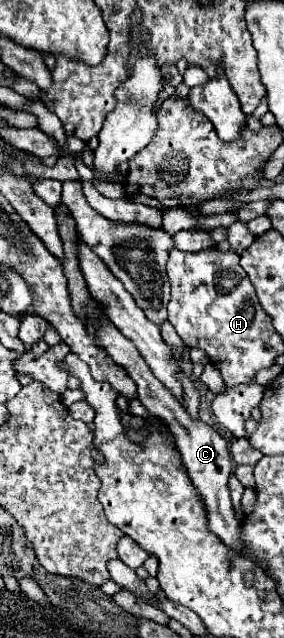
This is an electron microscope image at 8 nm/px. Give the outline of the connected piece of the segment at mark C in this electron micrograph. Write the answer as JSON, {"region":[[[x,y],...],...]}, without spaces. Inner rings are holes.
{"region":[[[107,322],[105,326],[101,326],[101,332],[99,332],[99,342],[101,346],[107,350],[107,354],[117,362],[121,364],[127,374],[135,380],[137,384],[137,394],[139,394],[139,400],[141,404],[153,412],[155,416],[159,416],[161,420],[165,420],[171,428],[171,432],[175,434],[175,440],[177,440],[177,448],[183,456],[183,462],[189,470],[189,476],[193,480],[193,484],[197,486],[197,490],[203,494],[205,498],[205,506],[207,506],[207,512],[209,512],[209,528],[213,528],[213,532],[229,546],[233,544],[233,548],[237,548],[237,532],[241,530],[241,524],[239,520],[235,518],[235,510],[233,510],[233,504],[231,504],[231,496],[229,496],[229,486],[227,486],[227,480],[231,476],[231,458],[229,458],[229,448],[227,448],[227,442],[221,438],[221,434],[207,426],[205,422],[201,420],[193,420],[181,406],[179,402],[171,396],[171,392],[151,374],[149,366],[145,364],[145,360],[141,358],[141,354],[137,352],[137,348],[125,338],[121,336],[121,332],[117,332],[117,328]]]}

